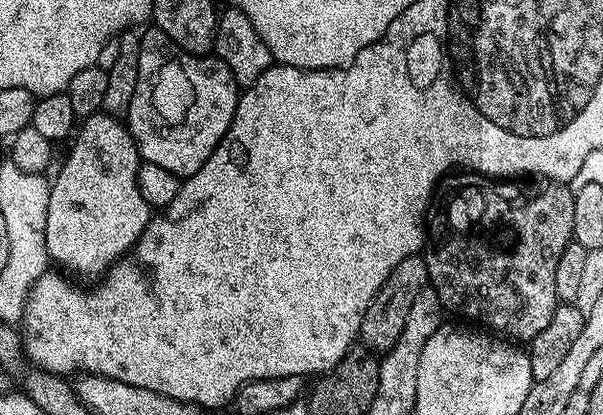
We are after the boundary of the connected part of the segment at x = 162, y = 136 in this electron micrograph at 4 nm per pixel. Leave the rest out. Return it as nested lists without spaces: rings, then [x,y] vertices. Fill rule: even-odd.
[[[151,25],[147,29],[139,35],[137,89],[133,89],[125,126],[131,132],[142,162],[162,165],[169,173],[186,177],[197,173],[197,169],[209,161],[213,149],[217,149],[221,137],[225,137],[239,104],[241,88],[225,61],[207,55],[191,55],[181,50],[159,27]]]

